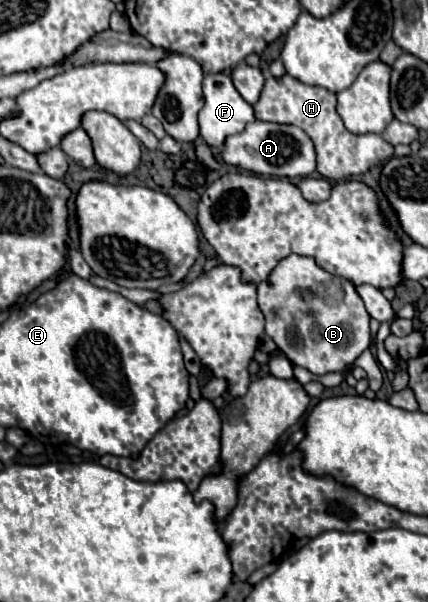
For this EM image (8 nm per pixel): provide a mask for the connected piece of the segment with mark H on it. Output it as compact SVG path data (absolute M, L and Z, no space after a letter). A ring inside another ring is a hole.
M270 75L266 79L262 95L258 103L254 105L254 115L260 121L288 123L288 125L296 125L304 129L316 147L318 173L324 179L342 181L346 177L370 171L372 167L380 167L390 157L394 157L394 147L388 141L384 141L382 135L376 135L376 133L356 135L344 127L342 117L336 113L336 93L334 91L300 83L298 79L290 75L282 75L282 77ZM336 153L338 153L338 163L336 163Z

